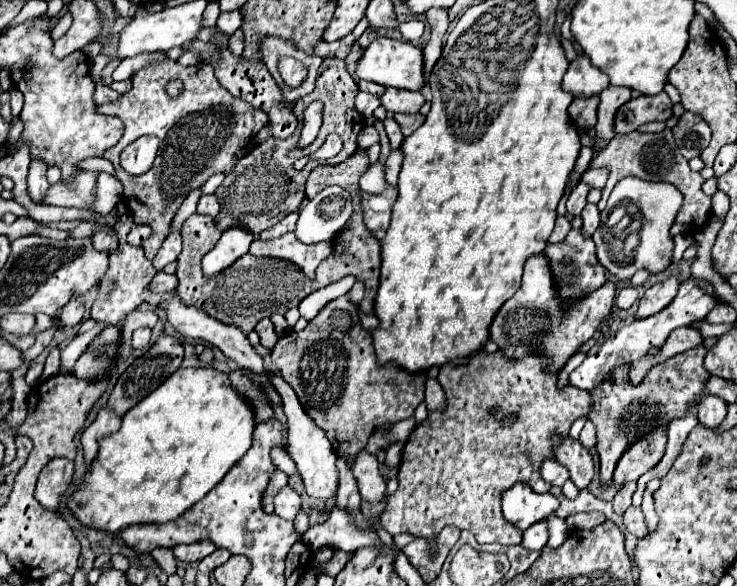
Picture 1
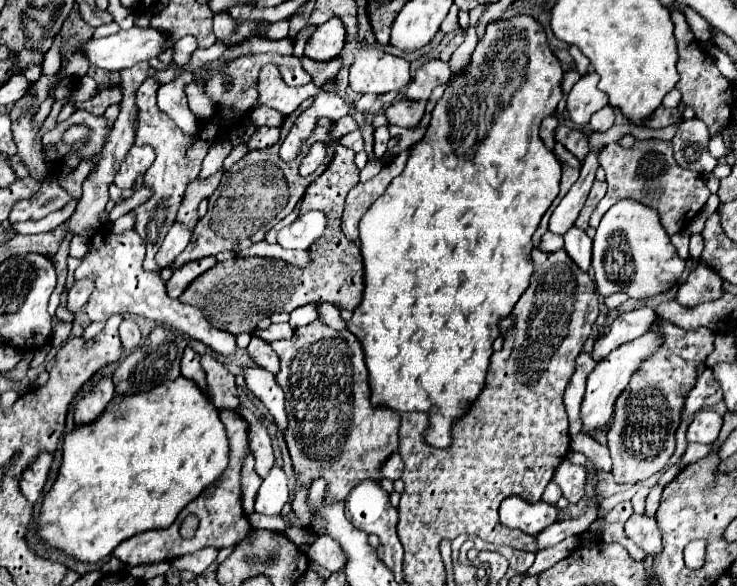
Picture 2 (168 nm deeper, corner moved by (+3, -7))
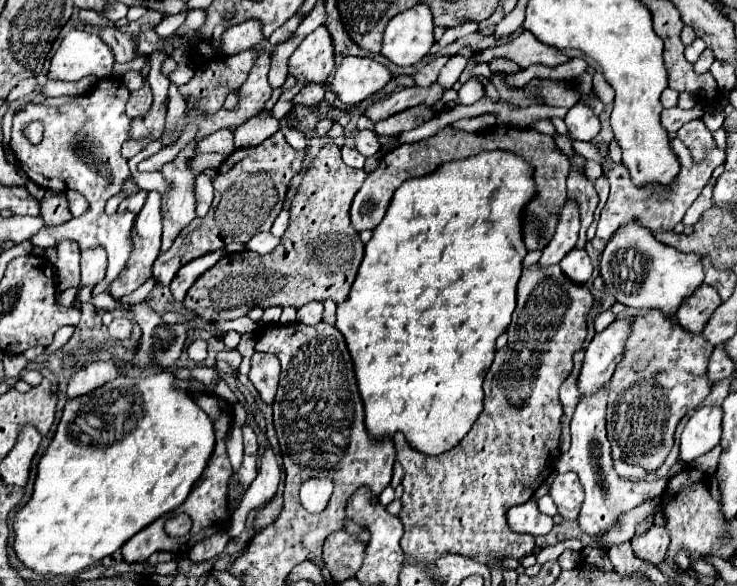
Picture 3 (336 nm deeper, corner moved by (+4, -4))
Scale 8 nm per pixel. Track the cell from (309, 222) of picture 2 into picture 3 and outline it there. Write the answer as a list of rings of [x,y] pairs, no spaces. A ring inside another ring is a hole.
[[[269,231],[267,233],[257,233],[245,247],[249,251],[255,251],[259,255],[265,255],[265,253],[271,253],[273,249],[277,249],[281,245],[281,239],[279,237],[273,237]]]

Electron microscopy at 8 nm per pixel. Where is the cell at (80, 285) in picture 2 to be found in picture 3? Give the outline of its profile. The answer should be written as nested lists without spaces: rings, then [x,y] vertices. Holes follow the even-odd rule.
[[[95,247],[81,253],[81,281],[79,289],[83,287],[95,287],[105,277],[107,267],[107,255],[105,249]]]

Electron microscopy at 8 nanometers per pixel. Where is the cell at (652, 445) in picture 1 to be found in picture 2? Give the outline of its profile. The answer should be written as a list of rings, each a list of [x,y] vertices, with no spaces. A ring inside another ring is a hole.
[[[656,316],[656,320],[652,322],[652,326],[660,326],[656,332],[662,336],[662,344],[656,352],[652,352],[640,366],[638,370],[632,374],[628,386],[620,392],[616,404],[614,404],[614,418],[612,418],[612,426],[608,430],[608,450],[612,456],[612,466],[614,466],[614,480],[618,484],[638,484],[654,474],[658,474],[670,460],[670,456],[676,450],[676,440],[674,440],[674,432],[680,424],[680,414],[684,408],[684,398],[688,396],[688,392],[696,386],[696,370],[700,364],[704,364],[704,360],[708,358],[708,354],[714,350],[714,334],[706,328],[698,328],[698,330],[682,330],[670,322],[666,322],[664,318]]]

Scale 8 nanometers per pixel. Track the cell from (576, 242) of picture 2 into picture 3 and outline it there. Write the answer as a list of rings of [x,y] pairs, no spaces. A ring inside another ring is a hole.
[[[575,247],[573,251],[569,251],[569,255],[565,255],[565,259],[561,259],[559,265],[563,273],[569,275],[569,279],[575,283],[587,283],[593,275],[593,265],[585,249]]]

